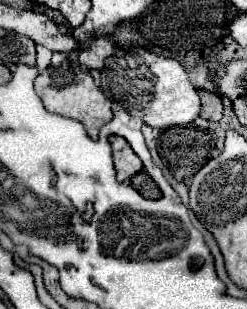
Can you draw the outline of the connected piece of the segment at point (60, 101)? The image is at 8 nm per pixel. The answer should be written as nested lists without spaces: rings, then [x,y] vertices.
[[[55,54],[53,60],[51,60],[51,66],[43,74],[37,76],[35,92],[43,100],[43,104],[45,104],[45,108],[49,112],[55,112],[55,114],[79,120],[93,140],[97,140],[101,126],[107,124],[113,118],[111,102],[95,86],[93,76],[89,72],[83,72],[81,66],[71,62],[69,56],[65,56],[65,54]]]

